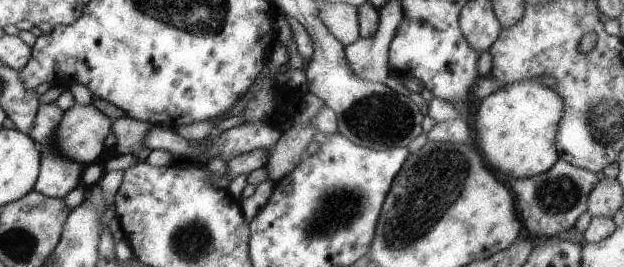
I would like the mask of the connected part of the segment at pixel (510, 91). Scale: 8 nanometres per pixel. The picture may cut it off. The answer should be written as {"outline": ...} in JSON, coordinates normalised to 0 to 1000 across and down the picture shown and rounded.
{"outline":[[[864,292],[827,300],[800,326],[768,378],[758,449],[752,461],[756,479],[753,521],[776,592],[780,629],[809,685],[811,670],[819,663],[849,663],[873,644],[873,633],[883,629],[894,596],[889,506],[902,423],[901,367],[886,326],[867,318]]]}

